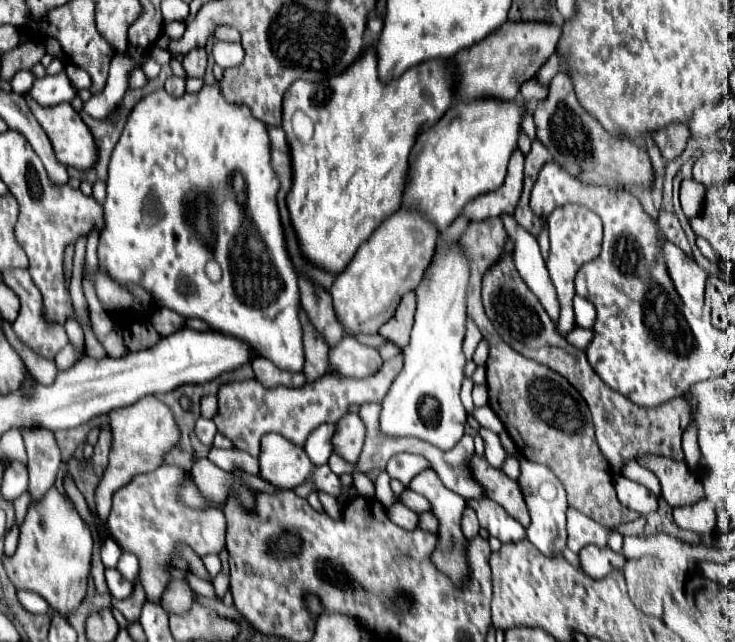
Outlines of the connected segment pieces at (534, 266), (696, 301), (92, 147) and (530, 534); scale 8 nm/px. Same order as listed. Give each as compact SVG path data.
M503 214L501 220L505 224L509 238L513 238L513 246L515 246L513 258L515 258L515 266L517 266L521 278L525 278L527 286L541 300L541 304L547 310L547 314L551 316L551 320L557 322L561 308L557 306L557 294L553 290L553 282L549 282L549 270L545 270L545 260L541 256L537 238L533 234L529 234L513 218L513 214Z
M671 242L665 244L665 262L681 300L697 314L705 314L709 274L691 256L687 256L679 246Z
M25 96L25 100L27 100L27 106L29 106L31 114L39 120L39 124L43 126L43 130L45 130L47 136L51 138L57 158L59 158L65 166L73 166L73 168L77 168L77 170L91 170L91 168L95 168L95 164L97 164L97 160L99 160L97 142L95 142L91 130L87 128L87 124L81 120L79 112L73 110L73 106L71 106L69 102L61 102L59 106L43 108L43 106L39 106L37 102L33 102L33 98L29 98L29 96Z
M521 458L521 478L519 478L525 502L529 506L531 514L531 524L527 528L527 538L541 550L541 554L553 558L555 554L561 554L561 550L567 546L567 522L565 522L565 512L567 512L567 498L565 498L565 488L563 484L555 478L555 474L537 462L531 462L527 458Z

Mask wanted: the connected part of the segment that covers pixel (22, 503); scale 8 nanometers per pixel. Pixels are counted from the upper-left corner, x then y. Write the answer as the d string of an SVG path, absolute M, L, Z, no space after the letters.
M25 492L25 494L21 494L21 498L17 498L15 500L15 520L17 520L17 524L21 524L23 522L23 518L25 518L25 514L27 514L27 508L29 508L29 492Z

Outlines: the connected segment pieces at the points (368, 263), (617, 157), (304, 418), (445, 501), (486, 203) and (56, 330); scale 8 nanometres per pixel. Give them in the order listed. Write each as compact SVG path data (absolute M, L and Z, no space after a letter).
M405 206L391 214L371 234L371 238L357 250L349 266L337 276L331 288L337 320L349 334L377 334L381 324L393 318L403 294L419 286L425 266L429 266L433 258L435 242L435 226L429 226L429 222L419 212Z
M559 72L553 78L549 84L549 96L537 102L533 116L537 138L541 138L541 142L545 142L545 146L551 150L555 162L565 166L571 174L577 174L579 170L579 178L583 182L605 186L625 186L621 182L639 182L645 186L651 184L653 170L647 150L633 142L611 136L601 124L597 124L597 120L577 102L569 74Z
M391 358L387 360L379 372L355 380L355 378L335 378L335 376L323 376L315 382L307 382L301 388L289 388L289 386L275 386L265 388L257 378L243 380L243 382L227 382L221 384L217 392L219 410L213 418L217 432L233 440L233 446L249 452L251 456L257 456L261 450L261 436L267 432L277 432L285 436L287 440L295 442L297 446L305 446L305 440L309 434L321 426L323 422L339 422L347 412L349 406L355 402L381 402L387 394L393 378L401 372L403 358Z
M431 468L419 472L419 474L411 480L409 488L429 500L431 512L433 512L433 514L437 516L437 520L439 520L437 546L435 546L435 550L433 550L433 554L431 554L431 562L433 562L435 566L439 566L441 572L443 572L447 578L451 578L451 582L453 582L455 586L463 586L463 584L467 582L467 578L469 578L469 562L467 562L467 558L465 558L465 546L467 546L469 540L465 538L465 534L463 534L463 530L461 530L461 516L463 516L463 510L467 508L467 500L461 498L459 494L453 494L449 488L445 488L443 482L437 478L435 470L431 470Z
M517 148L509 160L509 170L503 186L473 198L463 208L461 214L465 214L469 220L485 220L489 216L501 216L503 212L513 212L523 189L523 166L525 166L525 154L521 152L521 148Z
M5 270L3 272L3 280L5 284L17 292L17 296L21 298L21 310L17 320L11 324L13 332L17 334L17 338L21 338L21 342L25 342L25 346L29 346L37 356L53 360L55 354L67 344L67 334L63 326L57 326L57 322L45 322L45 314L41 314L41 292L37 290L35 282L33 282L28 270Z

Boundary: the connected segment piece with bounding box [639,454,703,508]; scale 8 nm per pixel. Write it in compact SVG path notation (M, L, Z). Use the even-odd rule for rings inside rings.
M647 454L639 462L649 468L661 482L663 498L675 508L683 504L693 504L697 498L703 498L703 484L691 472L685 462L673 462L671 458L657 458L655 454Z

